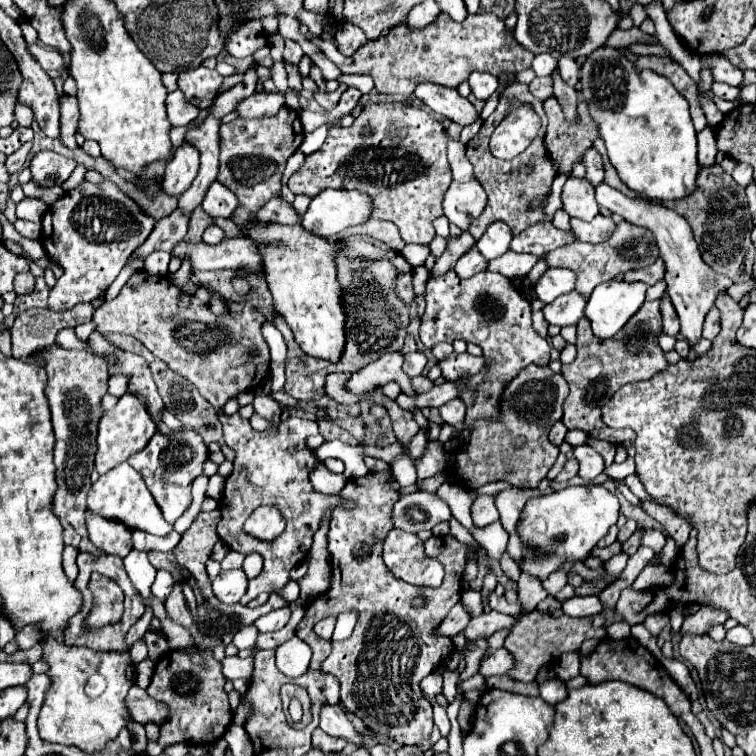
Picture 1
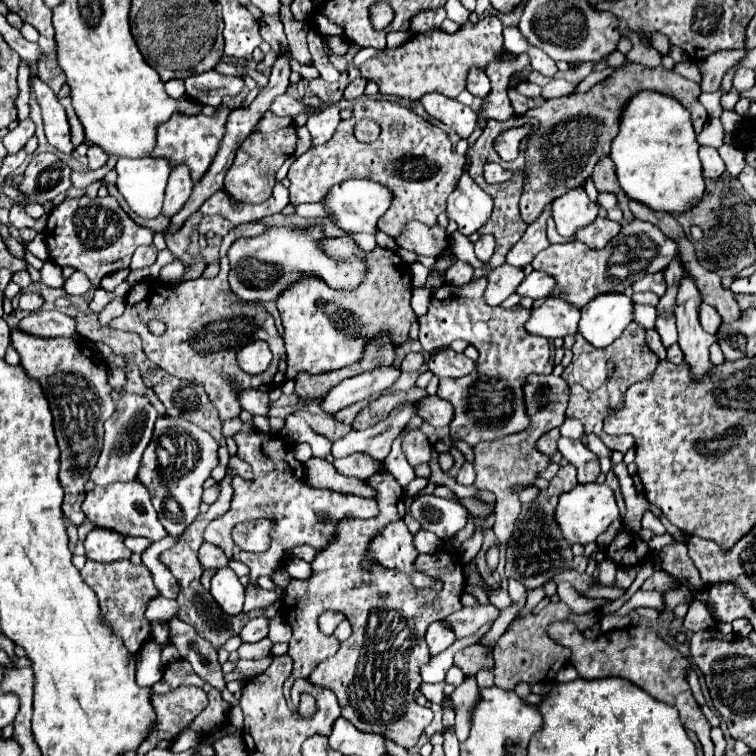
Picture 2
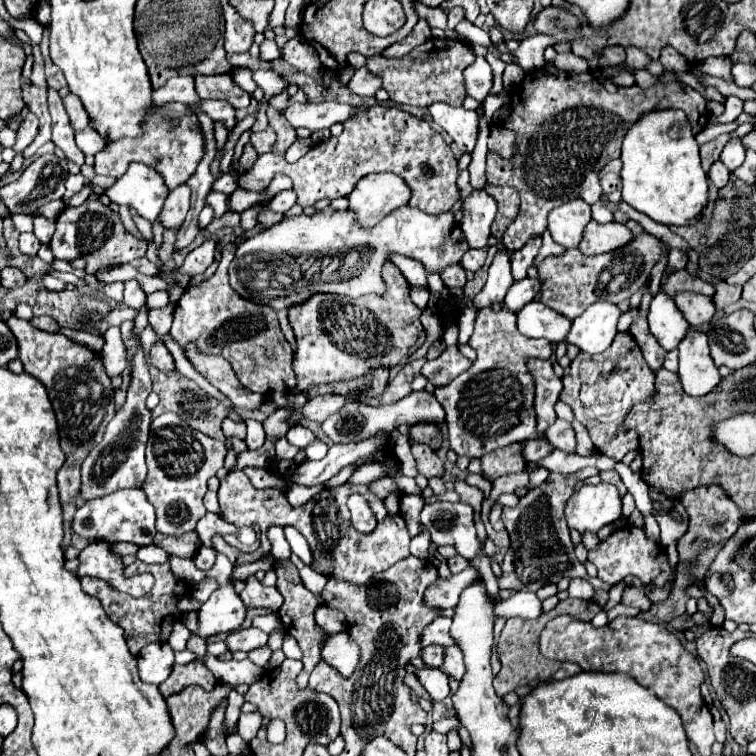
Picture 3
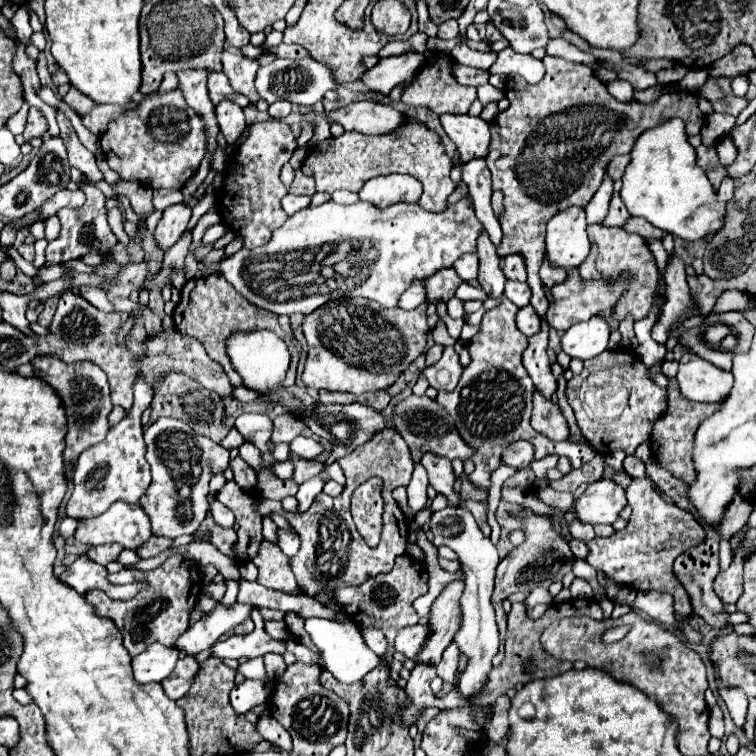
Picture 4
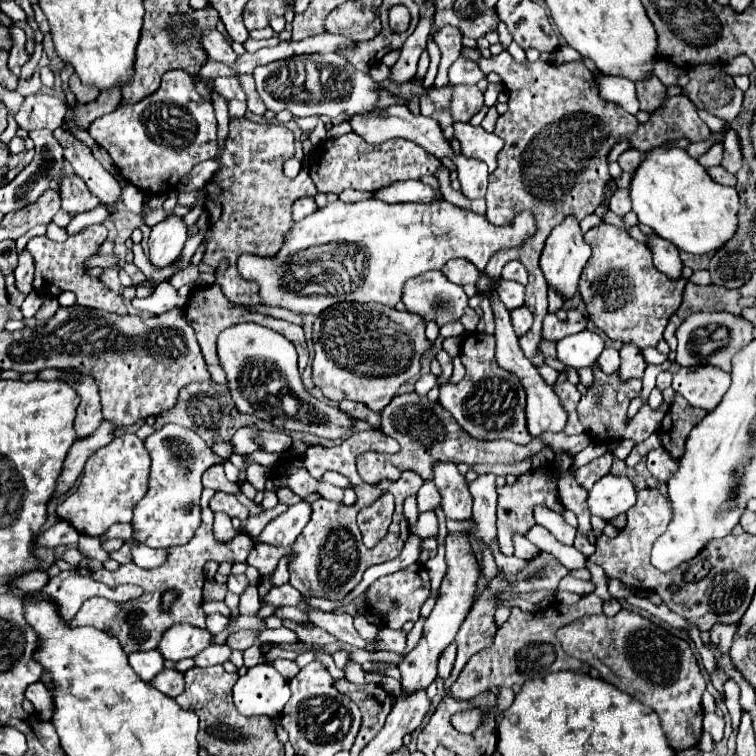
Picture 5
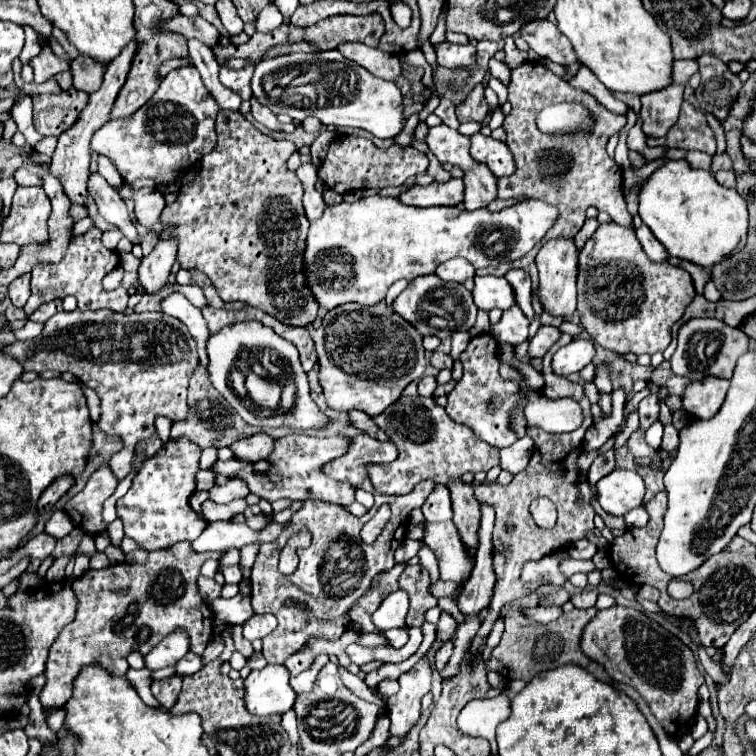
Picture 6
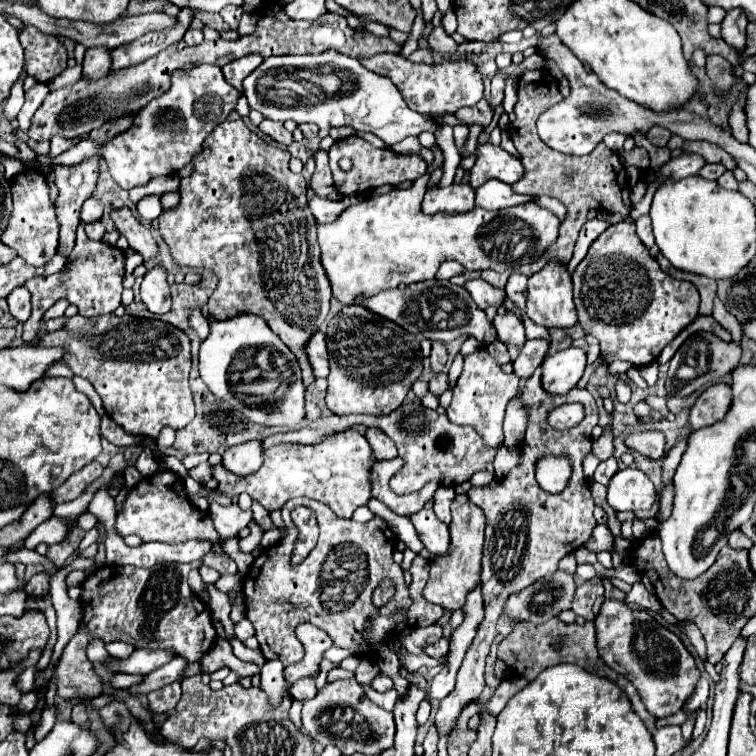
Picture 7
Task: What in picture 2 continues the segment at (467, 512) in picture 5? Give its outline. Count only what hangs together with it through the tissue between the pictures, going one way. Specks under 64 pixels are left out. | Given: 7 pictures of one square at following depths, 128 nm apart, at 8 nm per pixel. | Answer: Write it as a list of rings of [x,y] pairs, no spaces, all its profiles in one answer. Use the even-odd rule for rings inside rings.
[[[410,430],[406,436],[404,436],[404,442],[402,442],[402,448],[404,448],[404,454],[410,462],[412,468],[420,466],[420,464],[430,464],[430,454],[432,454],[432,446],[428,442],[428,438],[424,436],[422,430]]]

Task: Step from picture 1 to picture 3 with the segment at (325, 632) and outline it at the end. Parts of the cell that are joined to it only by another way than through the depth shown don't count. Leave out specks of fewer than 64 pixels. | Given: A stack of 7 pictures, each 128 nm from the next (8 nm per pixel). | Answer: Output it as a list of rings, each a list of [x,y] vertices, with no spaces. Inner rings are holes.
[[[322,604],[316,610],[316,624],[322,628],[328,628],[328,632],[340,632],[340,628],[346,626],[346,618],[338,610],[332,610]]]

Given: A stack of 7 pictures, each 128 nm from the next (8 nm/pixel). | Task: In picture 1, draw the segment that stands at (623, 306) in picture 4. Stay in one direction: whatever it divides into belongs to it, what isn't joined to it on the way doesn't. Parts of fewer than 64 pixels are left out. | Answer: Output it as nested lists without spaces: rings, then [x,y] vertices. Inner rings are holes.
[[[600,214],[590,222],[570,220],[570,224],[572,224],[572,230],[574,230],[576,238],[582,240],[582,242],[590,242],[590,244],[598,244],[598,242],[608,240],[612,236],[614,228],[616,228],[612,218],[604,218]]]

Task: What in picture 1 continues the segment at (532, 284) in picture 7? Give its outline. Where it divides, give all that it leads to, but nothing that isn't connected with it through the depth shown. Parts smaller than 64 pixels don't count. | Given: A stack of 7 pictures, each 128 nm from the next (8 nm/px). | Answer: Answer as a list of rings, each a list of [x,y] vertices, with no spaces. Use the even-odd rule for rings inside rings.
[[[570,176],[562,190],[562,208],[570,218],[592,220],[598,214],[598,202],[594,198],[594,186],[586,180]]]

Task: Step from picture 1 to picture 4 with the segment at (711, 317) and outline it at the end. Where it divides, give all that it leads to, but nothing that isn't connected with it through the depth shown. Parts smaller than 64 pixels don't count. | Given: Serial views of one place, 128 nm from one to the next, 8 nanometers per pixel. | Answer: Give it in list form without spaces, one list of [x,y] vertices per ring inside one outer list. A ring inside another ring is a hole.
[[[672,254],[668,258],[666,270],[664,270],[664,280],[668,288],[668,304],[662,308],[662,316],[658,324],[652,328],[652,338],[660,344],[666,344],[668,328],[684,308],[688,308],[688,284],[686,284],[686,272],[684,272],[684,262],[680,256]]]

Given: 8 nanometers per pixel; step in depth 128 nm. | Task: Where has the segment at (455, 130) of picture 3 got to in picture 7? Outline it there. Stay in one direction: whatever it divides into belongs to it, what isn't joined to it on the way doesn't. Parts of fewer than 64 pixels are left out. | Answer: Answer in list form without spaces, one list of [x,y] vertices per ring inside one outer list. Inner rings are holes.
[[[484,144],[480,146],[478,160],[470,170],[470,186],[478,188],[490,178],[514,184],[522,176],[524,176],[524,166],[518,158],[510,156],[504,148],[498,148],[494,144]]]

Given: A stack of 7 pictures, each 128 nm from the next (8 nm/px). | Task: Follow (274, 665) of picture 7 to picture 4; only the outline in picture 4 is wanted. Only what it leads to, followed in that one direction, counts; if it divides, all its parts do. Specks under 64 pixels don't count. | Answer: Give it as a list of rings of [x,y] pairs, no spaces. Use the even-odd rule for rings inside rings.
[[[244,680],[230,692],[230,704],[238,714],[250,712],[254,706],[264,706],[272,696],[272,682],[268,680]]]

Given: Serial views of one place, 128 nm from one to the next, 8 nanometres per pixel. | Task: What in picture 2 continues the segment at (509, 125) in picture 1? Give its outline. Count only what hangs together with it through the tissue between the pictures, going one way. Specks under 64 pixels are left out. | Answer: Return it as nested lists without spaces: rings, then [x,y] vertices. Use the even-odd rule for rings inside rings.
[[[520,126],[508,132],[502,132],[500,138],[496,138],[496,152],[500,154],[500,158],[506,162],[514,160],[518,156],[520,142],[528,136],[528,132],[530,132],[530,126]]]

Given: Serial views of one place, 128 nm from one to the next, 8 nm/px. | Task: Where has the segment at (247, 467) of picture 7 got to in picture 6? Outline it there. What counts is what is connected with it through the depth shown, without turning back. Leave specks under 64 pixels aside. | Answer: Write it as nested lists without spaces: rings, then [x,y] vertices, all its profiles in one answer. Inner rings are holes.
[[[256,434],[256,436],[250,436],[246,440],[238,440],[230,448],[232,448],[236,460],[240,460],[240,462],[256,462],[256,460],[264,460],[264,458],[270,456],[272,444],[274,444],[272,436]]]

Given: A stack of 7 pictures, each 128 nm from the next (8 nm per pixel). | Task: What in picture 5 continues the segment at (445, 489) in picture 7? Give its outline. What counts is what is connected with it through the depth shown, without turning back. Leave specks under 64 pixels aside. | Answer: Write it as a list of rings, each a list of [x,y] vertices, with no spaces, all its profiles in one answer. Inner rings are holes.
[[[424,482],[420,492],[418,492],[418,510],[428,512],[428,510],[438,510],[442,508],[442,498],[434,482]]]

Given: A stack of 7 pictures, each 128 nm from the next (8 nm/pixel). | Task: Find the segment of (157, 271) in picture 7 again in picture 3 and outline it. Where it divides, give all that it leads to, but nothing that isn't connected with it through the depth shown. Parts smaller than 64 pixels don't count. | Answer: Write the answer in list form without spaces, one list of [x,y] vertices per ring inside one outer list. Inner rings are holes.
[[[186,184],[170,190],[168,200],[164,202],[164,208],[160,212],[160,224],[164,228],[178,230],[190,210],[190,188]]]

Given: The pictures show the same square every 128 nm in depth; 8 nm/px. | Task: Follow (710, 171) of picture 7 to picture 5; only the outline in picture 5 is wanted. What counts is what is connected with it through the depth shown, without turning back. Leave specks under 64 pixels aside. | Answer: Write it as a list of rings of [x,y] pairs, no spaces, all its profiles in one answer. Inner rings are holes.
[[[728,130],[726,140],[724,140],[724,158],[720,162],[720,166],[732,174],[736,174],[742,166],[742,152],[740,152],[740,144],[738,144],[738,136],[734,130]]]

